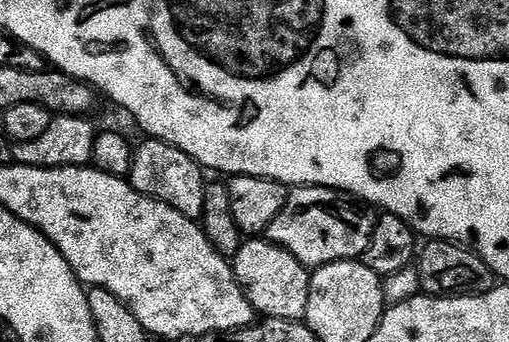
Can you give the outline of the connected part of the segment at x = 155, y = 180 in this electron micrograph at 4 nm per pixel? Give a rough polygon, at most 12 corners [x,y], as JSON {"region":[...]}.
{"region":[[146,137],[129,183],[200,219],[207,185],[187,152]]}

